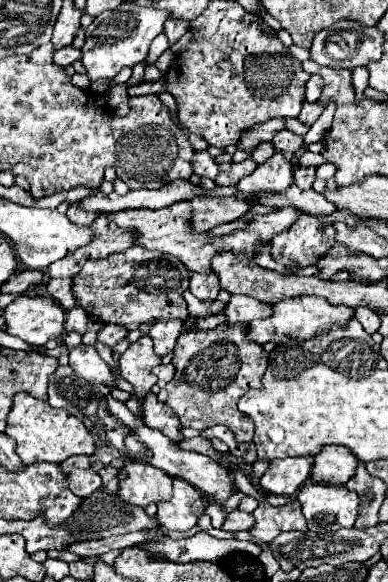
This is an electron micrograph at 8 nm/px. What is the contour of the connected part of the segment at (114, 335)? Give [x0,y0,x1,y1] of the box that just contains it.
[98,324,128,346]

